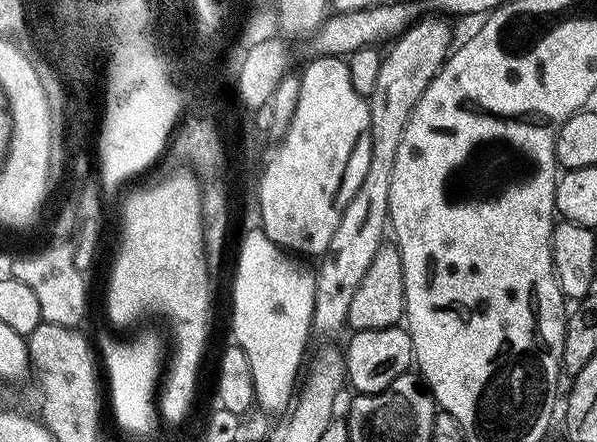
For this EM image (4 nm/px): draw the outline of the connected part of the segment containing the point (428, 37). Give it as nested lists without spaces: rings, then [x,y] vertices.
[[[437,17],[441,19],[421,19],[418,18],[409,28],[392,40],[391,46],[393,47],[388,52],[384,52],[381,64],[379,65],[379,78],[375,81],[375,89],[371,94],[367,96],[369,101],[369,112],[371,113],[371,165],[367,168],[367,177],[363,177],[363,185],[359,185],[359,191],[355,193],[355,197],[351,197],[351,205],[347,205],[347,209],[343,209],[343,217],[339,221],[339,229],[335,229],[335,234],[331,237],[331,245],[327,245],[324,255],[320,256],[319,262],[321,263],[315,267],[315,299],[314,299],[314,313],[312,330],[318,335],[333,335],[340,327],[346,326],[345,318],[347,317],[347,309],[351,309],[351,297],[355,297],[355,289],[359,289],[359,281],[363,281],[363,273],[367,273],[368,267],[371,265],[372,259],[375,258],[375,253],[381,248],[383,240],[387,235],[387,224],[389,221],[389,194],[391,193],[391,173],[395,169],[395,153],[399,153],[399,141],[403,141],[403,129],[407,129],[407,121],[411,117],[411,113],[415,109],[415,105],[419,101],[419,97],[423,97],[423,93],[427,89],[427,85],[437,75],[437,70],[445,64],[445,60],[449,58],[451,54],[451,46],[449,42],[453,39],[453,31],[449,28],[450,20],[445,17]]]

